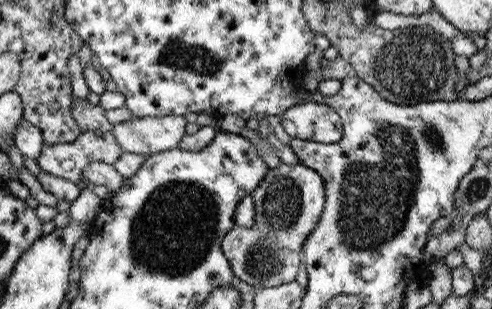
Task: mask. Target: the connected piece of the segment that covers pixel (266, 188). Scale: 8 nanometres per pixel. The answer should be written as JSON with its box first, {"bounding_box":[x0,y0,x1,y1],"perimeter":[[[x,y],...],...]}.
{"bounding_box":[250,164,324,253],"perimeter":[[[285,164],[267,167],[264,178],[250,193],[254,209],[254,227],[275,240],[277,247],[301,253],[306,237],[319,221],[324,204],[324,183],[320,175],[305,164]]]}

